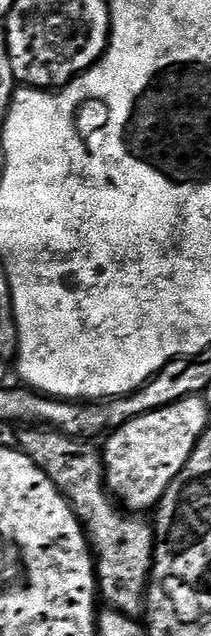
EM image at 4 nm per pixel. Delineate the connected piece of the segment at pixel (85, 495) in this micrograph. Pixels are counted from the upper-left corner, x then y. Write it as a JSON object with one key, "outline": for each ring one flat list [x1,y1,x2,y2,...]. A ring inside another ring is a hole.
{"outline":[[24,425,19,428,20,450,29,455,54,481,66,497,72,511,80,518,92,557,96,560,98,591,109,608,124,615,139,616,146,607,148,578,152,576,152,558,156,548,156,532,147,518,126,513,114,501,104,478,104,456,95,442,75,439,53,427],[96,446,96,447,95,447]]}

